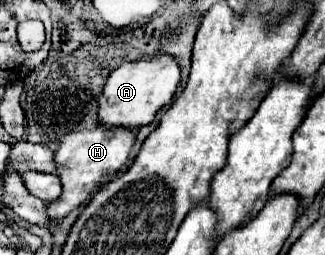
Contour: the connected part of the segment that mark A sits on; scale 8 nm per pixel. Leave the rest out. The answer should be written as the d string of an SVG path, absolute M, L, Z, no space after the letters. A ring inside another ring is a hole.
M155 55L151 59L123 63L111 75L107 77L103 85L103 93L99 97L99 123L107 129L125 127L125 129L137 129L143 125L149 125L157 111L171 103L175 89L179 85L179 65L169 55Z

